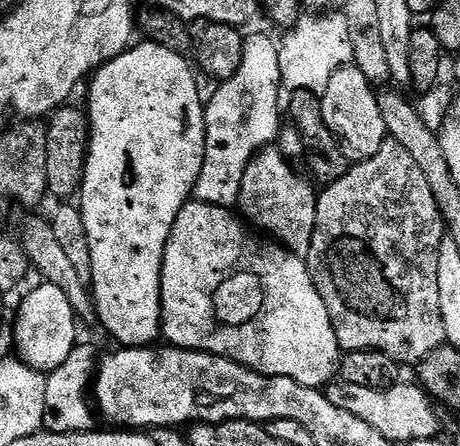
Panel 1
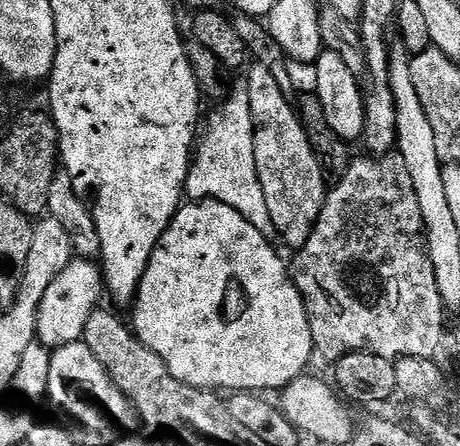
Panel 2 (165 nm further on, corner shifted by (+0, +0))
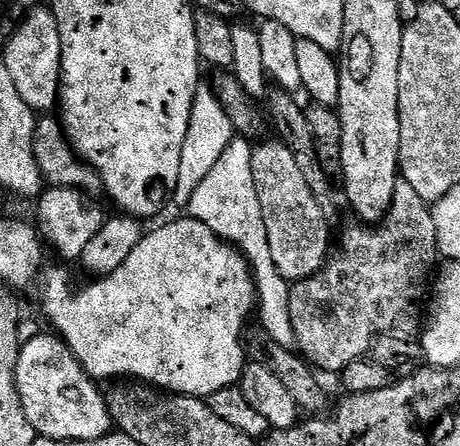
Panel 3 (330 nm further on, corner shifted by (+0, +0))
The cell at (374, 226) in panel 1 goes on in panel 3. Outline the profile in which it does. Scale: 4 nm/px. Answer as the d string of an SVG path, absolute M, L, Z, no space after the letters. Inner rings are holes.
M405 182L397 183L394 190L394 198L392 205L388 208L388 212L380 219L379 224L371 226L363 222L355 222L340 236L340 249L335 249L334 260L336 256L336 264L329 263L327 267L316 273L315 276L310 276L305 280L297 280L291 285L290 292L290 321L293 322L294 334L296 335L295 347L298 349L299 355L303 356L313 369L322 371L334 371L341 373L343 369L360 357L369 355L372 342L381 334L391 333L399 324L408 324L416 315L421 315L422 305L425 303L426 297L430 292L430 277L433 275L434 269L438 264L438 249L436 247L436 231L434 230L434 218L432 217L432 208L430 204L418 196L414 187Z

